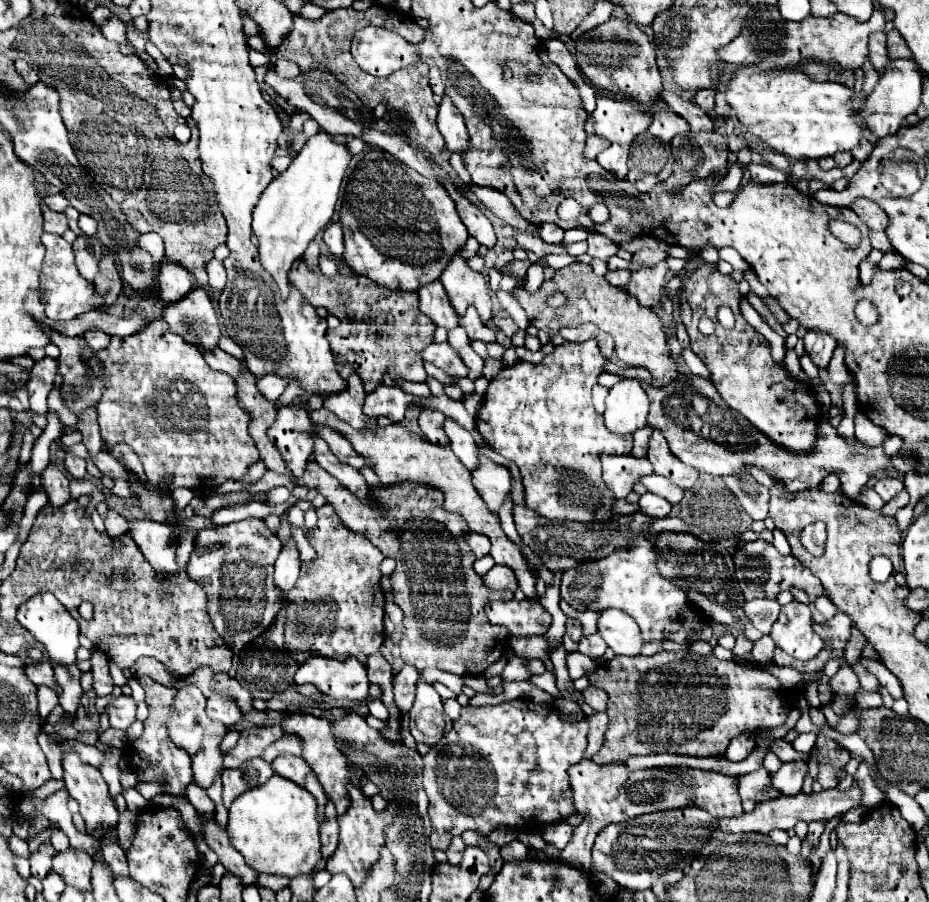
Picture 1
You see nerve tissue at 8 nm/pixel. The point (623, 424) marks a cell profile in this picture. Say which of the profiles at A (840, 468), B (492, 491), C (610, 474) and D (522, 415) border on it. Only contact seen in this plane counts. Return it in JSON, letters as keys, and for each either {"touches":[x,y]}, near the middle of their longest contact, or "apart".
{"A":{"touches":[648,399]},"B":"apart","C":"apart","D":{"touches":[613,431]}}

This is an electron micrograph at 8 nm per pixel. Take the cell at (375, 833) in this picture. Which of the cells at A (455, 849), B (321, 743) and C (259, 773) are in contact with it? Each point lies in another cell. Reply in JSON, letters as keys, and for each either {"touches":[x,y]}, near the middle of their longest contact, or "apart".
{"A":"apart","B":{"touches":[348,797]},"C":"apart"}

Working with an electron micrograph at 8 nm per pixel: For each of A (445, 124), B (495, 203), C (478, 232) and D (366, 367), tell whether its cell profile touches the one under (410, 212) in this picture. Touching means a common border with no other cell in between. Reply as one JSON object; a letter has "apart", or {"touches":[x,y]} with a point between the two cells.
{"A":"apart","B":"apart","C":{"touches":[453,202]},"D":{"touches":[383,286]}}

